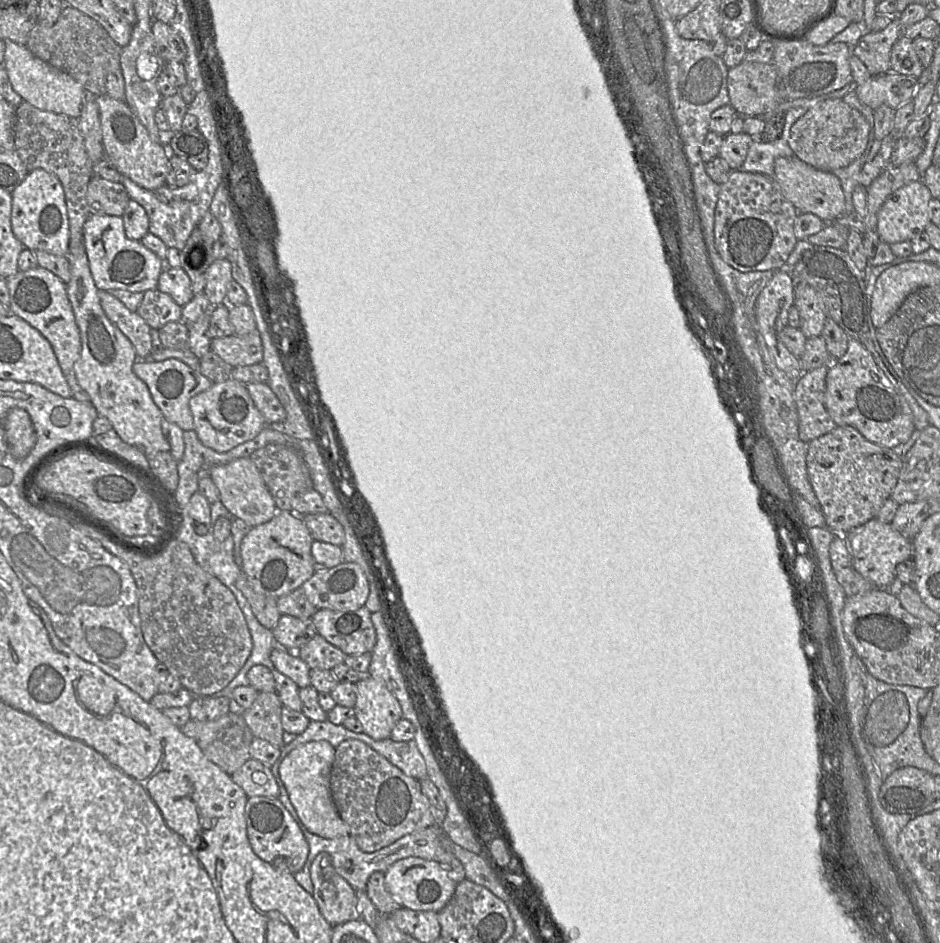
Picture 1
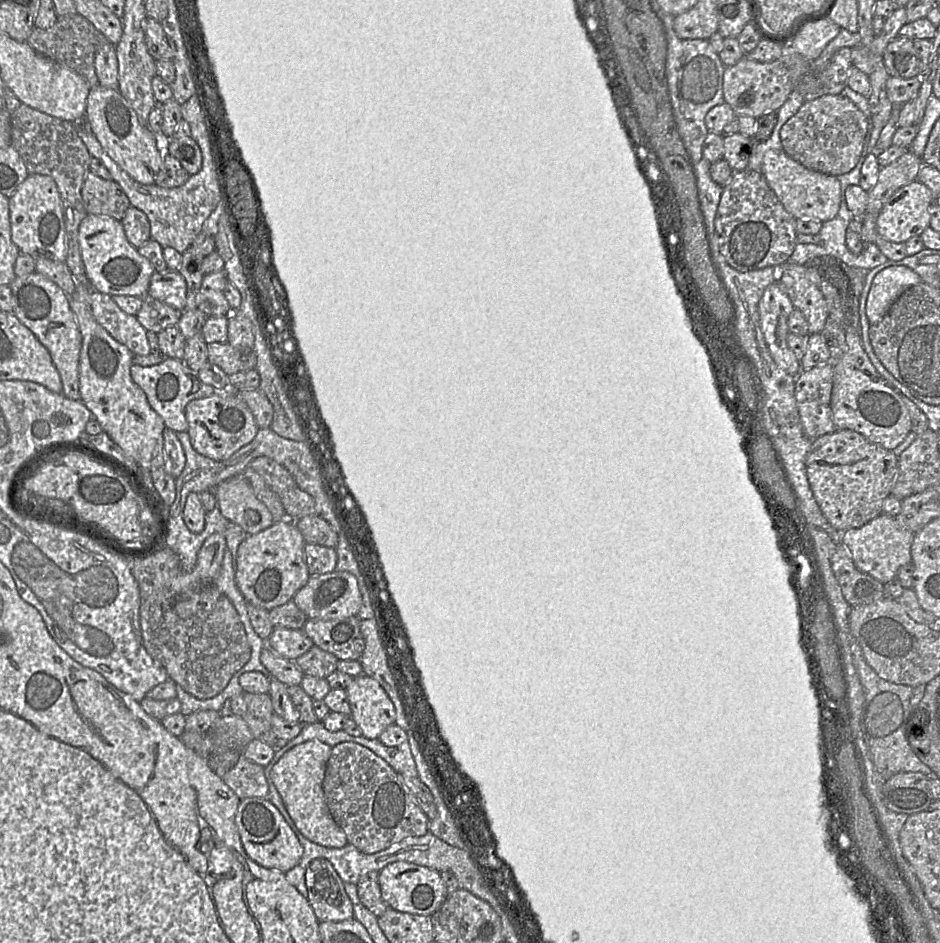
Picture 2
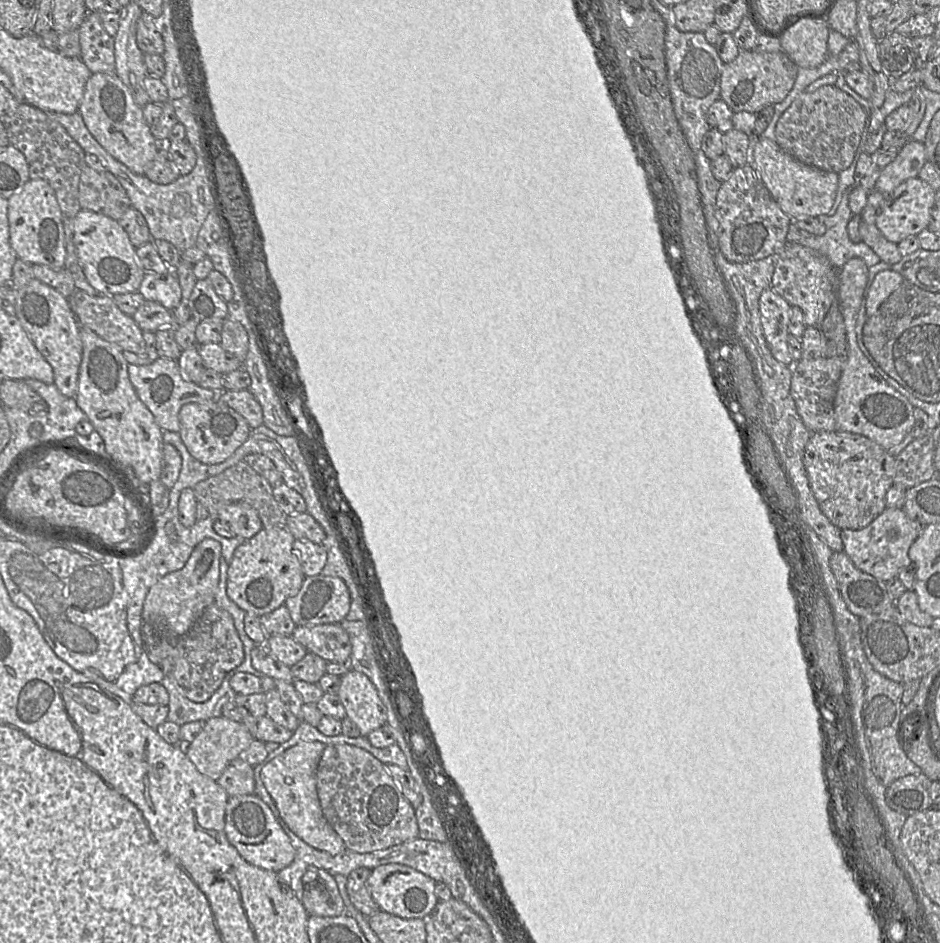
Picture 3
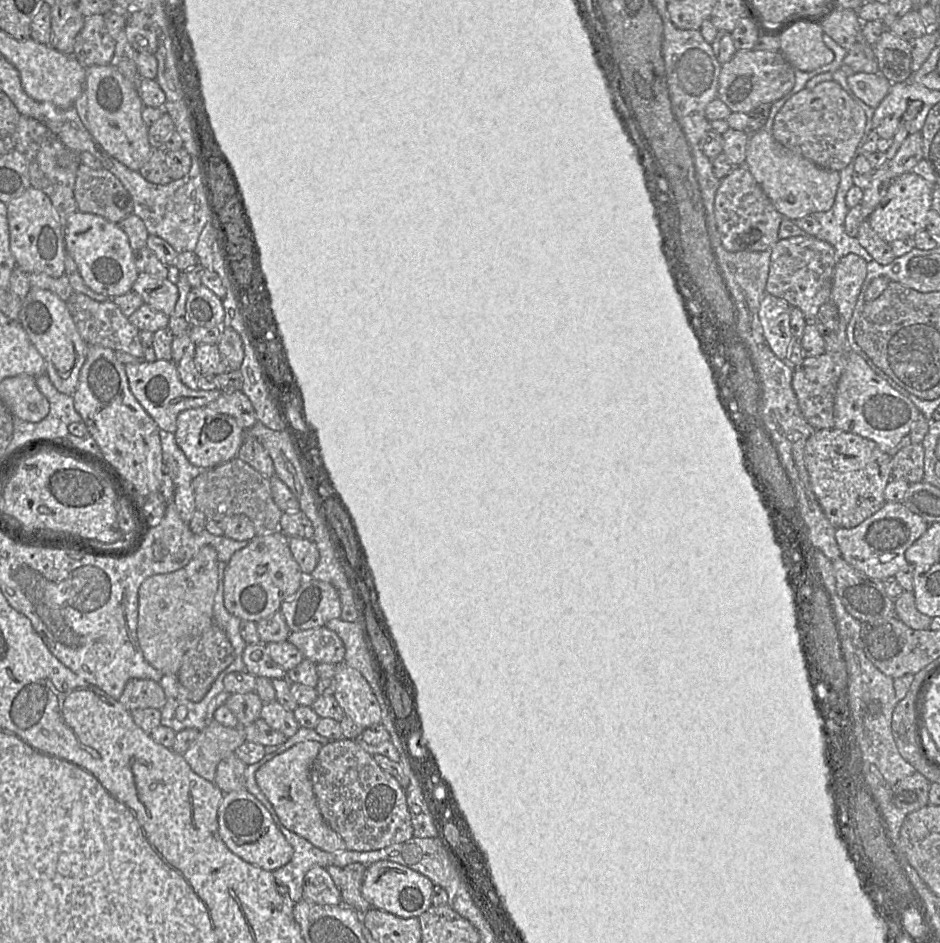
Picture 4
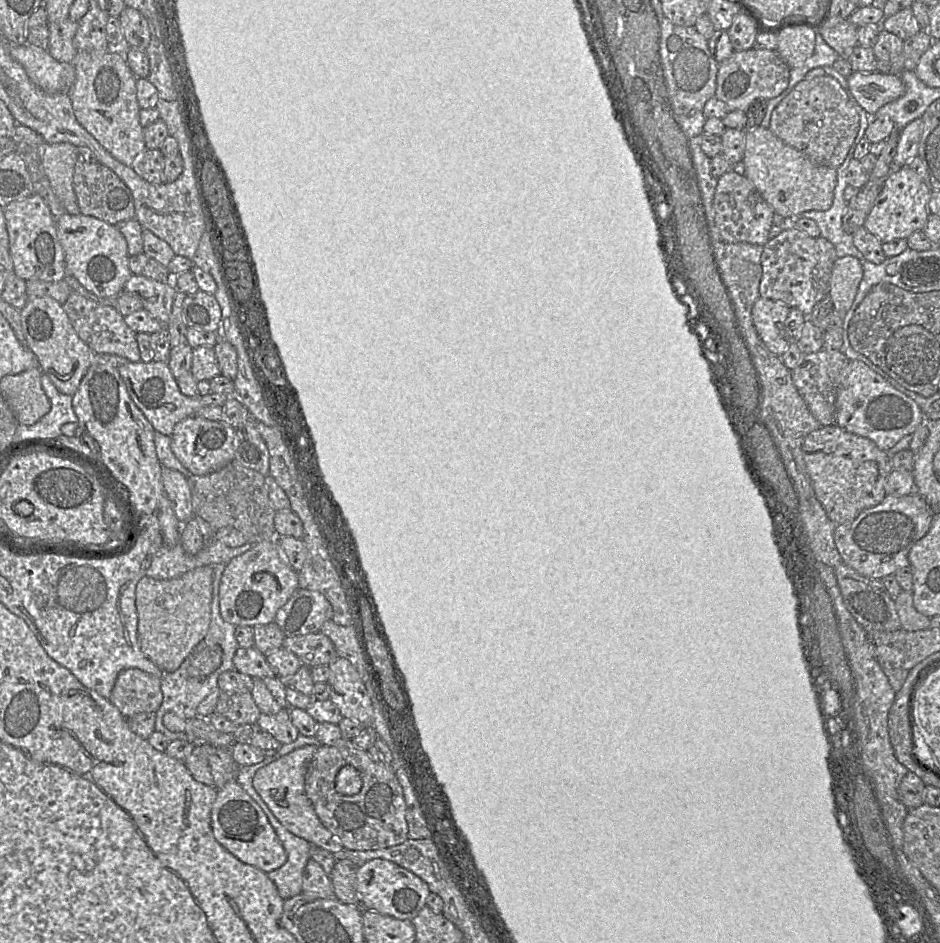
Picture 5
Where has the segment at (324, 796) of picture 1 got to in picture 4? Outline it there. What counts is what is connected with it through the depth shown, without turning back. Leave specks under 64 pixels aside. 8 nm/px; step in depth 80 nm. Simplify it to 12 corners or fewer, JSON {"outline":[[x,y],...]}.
{"outline":[[298,743],[261,766],[281,824],[318,849],[344,841],[325,822],[310,773],[322,745]]}

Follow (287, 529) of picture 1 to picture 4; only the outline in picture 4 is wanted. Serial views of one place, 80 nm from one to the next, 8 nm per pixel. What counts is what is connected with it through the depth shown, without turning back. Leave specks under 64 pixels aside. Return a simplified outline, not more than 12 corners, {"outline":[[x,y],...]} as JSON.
{"outline":[[280,530],[256,536],[224,570],[226,610],[258,622],[305,575]]}

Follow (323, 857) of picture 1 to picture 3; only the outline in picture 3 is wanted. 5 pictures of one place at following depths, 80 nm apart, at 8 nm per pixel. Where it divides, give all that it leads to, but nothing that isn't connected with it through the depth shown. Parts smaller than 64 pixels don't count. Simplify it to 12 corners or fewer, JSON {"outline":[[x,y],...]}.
{"outline":[[311,866],[301,902],[309,916],[347,914],[329,872]]}

